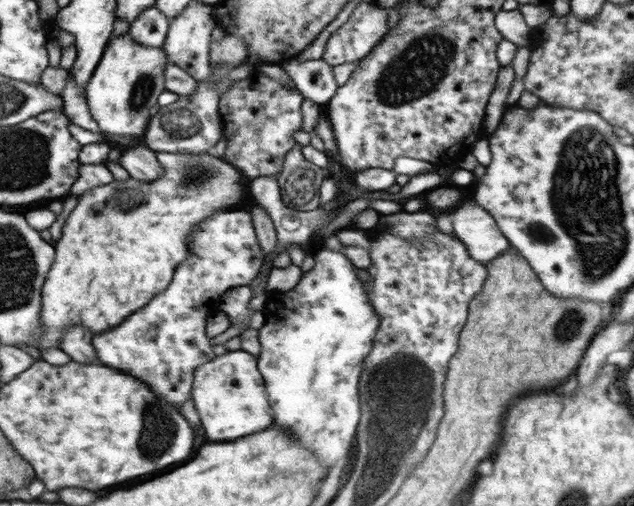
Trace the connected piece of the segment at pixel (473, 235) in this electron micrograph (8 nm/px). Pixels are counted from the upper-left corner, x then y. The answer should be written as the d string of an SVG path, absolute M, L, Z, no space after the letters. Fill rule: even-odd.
M465 196L465 200L457 206L452 225L454 234L466 244L471 258L483 262L483 265L501 256L510 246L493 216L481 208L472 196Z

